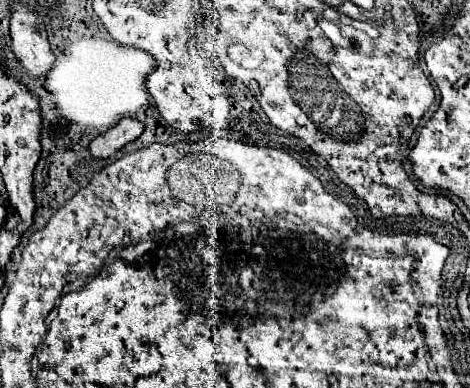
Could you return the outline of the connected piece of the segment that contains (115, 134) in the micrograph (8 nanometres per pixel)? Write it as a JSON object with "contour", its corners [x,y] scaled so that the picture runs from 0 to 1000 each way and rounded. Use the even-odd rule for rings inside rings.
{"contour":[[[266,302],[245,327],[236,327],[228,343],[202,353],[189,369],[189,394],[202,410],[228,410],[245,389],[253,389],[262,374],[270,374],[274,363],[287,363],[304,343],[304,332],[309,322],[300,312]]]}

